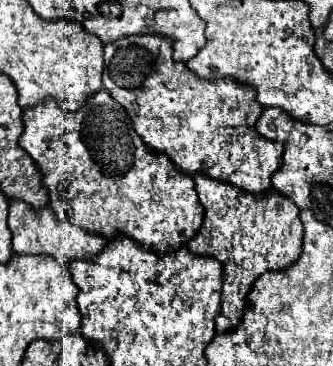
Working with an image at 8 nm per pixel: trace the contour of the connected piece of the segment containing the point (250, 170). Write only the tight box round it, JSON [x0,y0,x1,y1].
[102,36,284,194]

